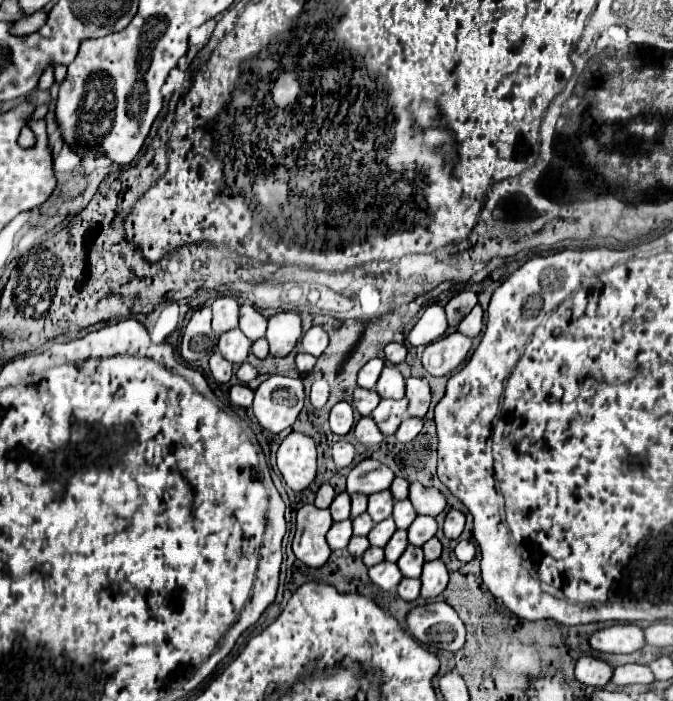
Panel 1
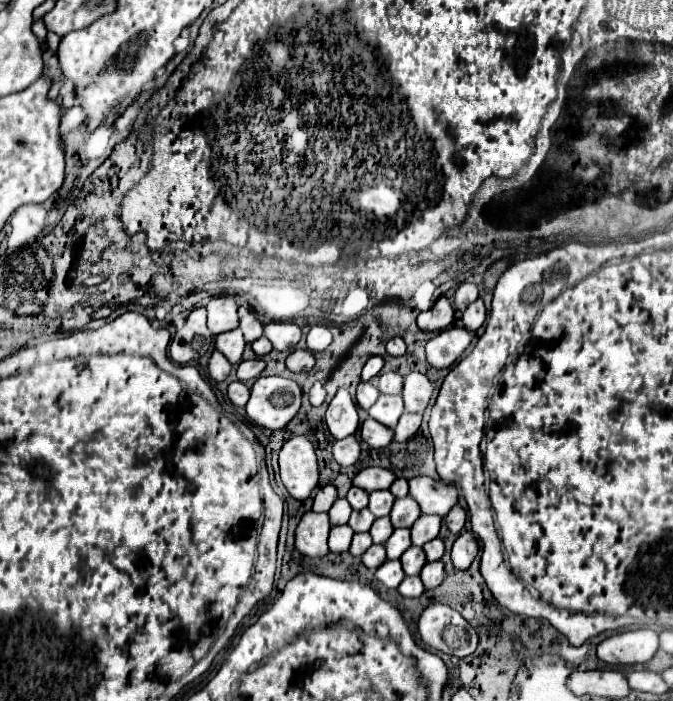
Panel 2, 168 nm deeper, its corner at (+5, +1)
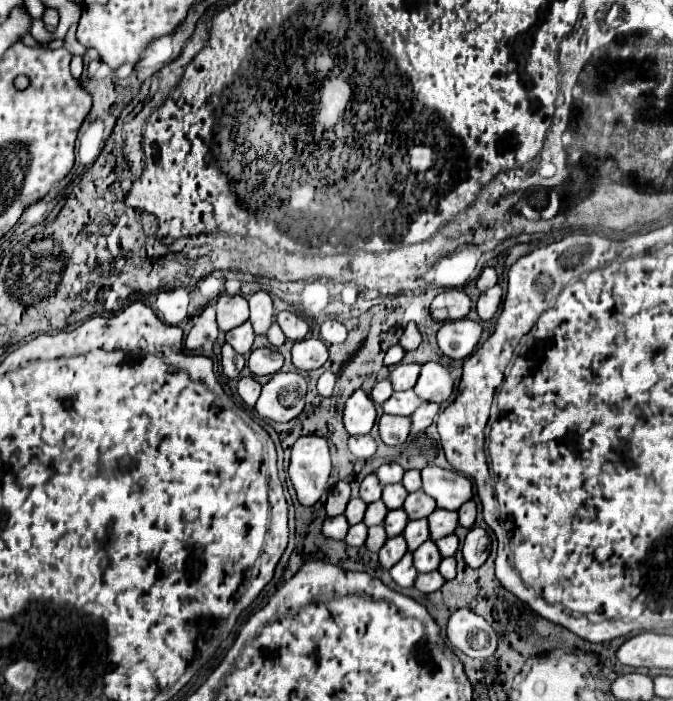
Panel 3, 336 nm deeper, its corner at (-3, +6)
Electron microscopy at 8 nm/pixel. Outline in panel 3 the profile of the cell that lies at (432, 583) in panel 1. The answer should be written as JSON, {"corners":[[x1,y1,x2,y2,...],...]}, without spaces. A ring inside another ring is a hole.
{"corners":[[443,558,437,570,445,580,453,580,455,578,455,558]]}

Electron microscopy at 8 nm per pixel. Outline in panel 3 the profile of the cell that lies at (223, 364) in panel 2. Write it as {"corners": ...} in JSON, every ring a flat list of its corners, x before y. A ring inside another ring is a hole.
{"corners":[[223,344,223,358,221,358,221,366,225,376,229,378,237,378,245,366,245,358,241,354,237,354,229,344]]}

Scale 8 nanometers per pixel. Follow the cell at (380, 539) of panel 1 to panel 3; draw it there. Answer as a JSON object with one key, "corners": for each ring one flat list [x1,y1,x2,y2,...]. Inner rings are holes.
{"corners":[[403,508,389,510,389,514,387,514,385,522,383,522,387,536,397,536,397,534,401,534,403,528,407,526,407,522,409,522,409,518,407,518,407,514,405,514]]}

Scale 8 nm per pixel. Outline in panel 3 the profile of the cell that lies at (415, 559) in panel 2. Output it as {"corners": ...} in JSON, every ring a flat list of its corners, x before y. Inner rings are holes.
{"corners":[[427,540,413,552,413,560,415,560,415,568,419,572,433,572,433,570,437,570,437,566,441,562,441,554,439,554,435,542]]}

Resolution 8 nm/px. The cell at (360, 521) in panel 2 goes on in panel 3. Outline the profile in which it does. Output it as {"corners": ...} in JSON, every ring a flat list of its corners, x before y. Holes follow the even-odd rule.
{"corners":[[377,500,377,502,369,504,369,506,367,506,367,512,365,512,365,518,363,518,365,526,383,524,383,520,385,520,385,514,387,514,387,512,389,512,389,510,387,510,387,506,385,506,381,500]]}

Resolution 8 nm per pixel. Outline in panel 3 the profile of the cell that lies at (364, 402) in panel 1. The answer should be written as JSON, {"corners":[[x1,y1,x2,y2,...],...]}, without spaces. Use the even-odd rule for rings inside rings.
{"corners":[[381,380,381,382,377,382,375,386,373,386,373,390,371,390,371,400,375,402,375,404,383,404,391,394,393,394,393,388,391,388,391,382,389,380]]}

